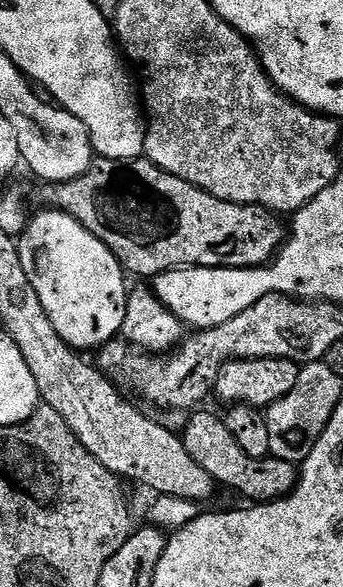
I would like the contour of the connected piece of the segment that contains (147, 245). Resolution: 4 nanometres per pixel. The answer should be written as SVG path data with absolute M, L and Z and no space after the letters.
M145 157L125 161L102 161L91 166L89 171L84 172L80 177L76 177L72 181L48 183L39 186L39 188L38 195L46 202L43 204L47 208L63 211L65 215L70 215L76 221L80 221L80 225L84 225L84 229L88 229L88 233L100 237L100 241L104 241L104 245L108 245L108 249L118 258L118 262L131 276L147 275L147 277L153 277L162 275L166 271L174 271L177 267L264 267L282 250L282 245L285 243L288 234L287 228L284 223L282 227L281 221L278 220L281 218L275 212L267 211L264 207L240 205L232 201L220 201L220 197L212 197L212 193L208 193L188 181L180 181L180 177L172 177L172 173L160 169L152 160Z

